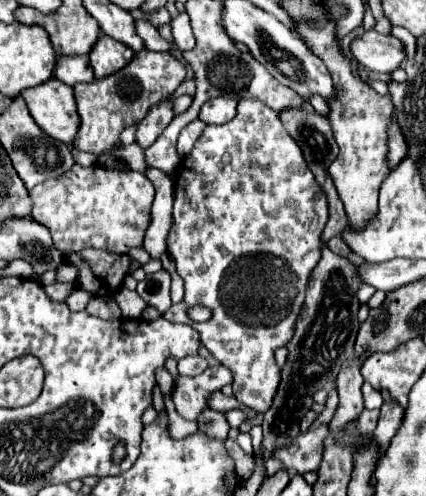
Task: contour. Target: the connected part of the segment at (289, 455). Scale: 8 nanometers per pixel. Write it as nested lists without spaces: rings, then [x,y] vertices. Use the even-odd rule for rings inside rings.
[[[327,424],[309,428],[307,432],[299,434],[297,440],[293,440],[289,444],[289,448],[277,448],[277,452],[273,456],[279,458],[287,468],[295,468],[297,474],[317,472],[323,450],[325,450],[323,442],[327,436],[329,436]]]

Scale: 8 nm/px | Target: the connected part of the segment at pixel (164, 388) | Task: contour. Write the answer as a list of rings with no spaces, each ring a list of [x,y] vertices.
[[[161,370],[161,374],[157,374],[157,384],[163,396],[171,396],[171,388],[173,388],[173,376],[167,370]]]

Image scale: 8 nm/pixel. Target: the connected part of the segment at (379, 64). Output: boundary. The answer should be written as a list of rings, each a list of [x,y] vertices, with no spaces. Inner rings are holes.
[[[375,30],[351,42],[351,54],[359,64],[373,72],[393,72],[405,60],[403,46],[395,36],[385,36]]]

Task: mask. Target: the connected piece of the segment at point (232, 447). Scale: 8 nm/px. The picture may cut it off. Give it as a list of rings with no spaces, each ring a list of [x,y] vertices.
[[[227,440],[225,442],[225,448],[229,452],[229,456],[235,460],[235,472],[237,472],[237,478],[239,480],[247,480],[251,474],[253,474],[253,468],[255,468],[255,462],[253,462],[253,456],[245,454],[237,442],[231,442]]]

